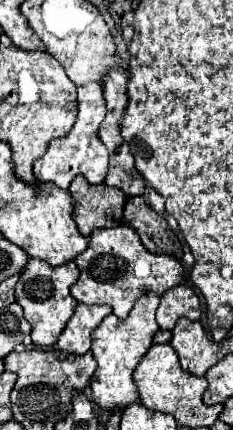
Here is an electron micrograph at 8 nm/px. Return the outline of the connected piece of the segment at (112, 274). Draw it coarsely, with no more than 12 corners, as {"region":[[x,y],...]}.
{"region":[[129,225],[93,229],[71,295],[125,319],[181,283],[175,257]]}

